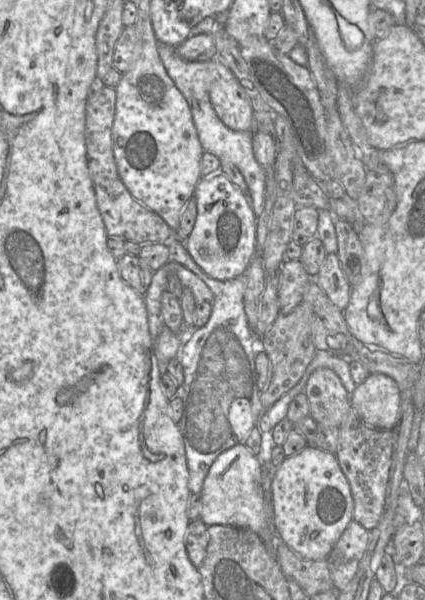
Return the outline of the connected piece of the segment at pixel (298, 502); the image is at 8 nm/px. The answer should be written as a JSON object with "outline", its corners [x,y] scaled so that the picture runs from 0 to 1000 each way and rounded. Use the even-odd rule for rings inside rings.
{"outline":[[[725,742],[692,760],[671,762],[640,797],[640,843],[656,893],[687,917],[727,933],[767,933],[816,875],[831,867],[833,837],[816,797],[791,758]]]}

